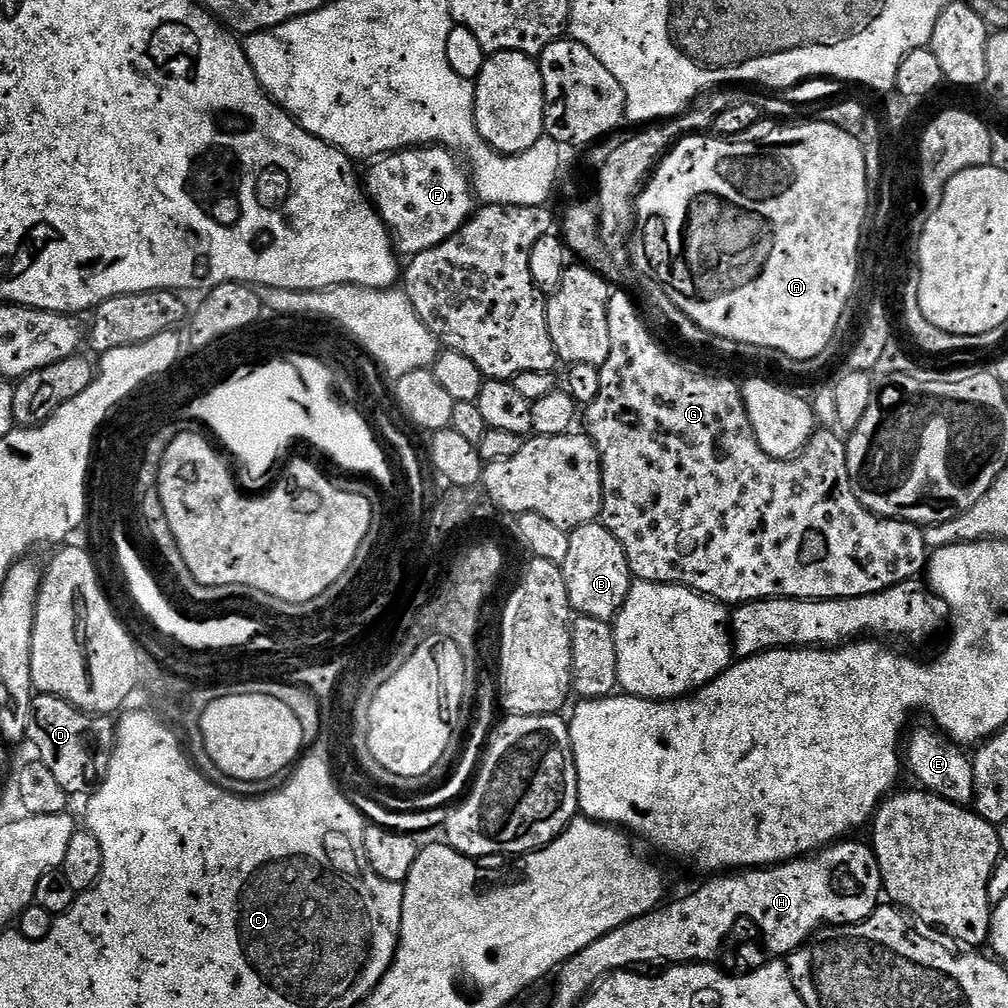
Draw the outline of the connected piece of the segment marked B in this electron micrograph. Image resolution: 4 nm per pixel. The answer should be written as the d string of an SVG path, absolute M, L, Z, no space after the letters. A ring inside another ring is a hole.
M603 523L578 526L568 533L570 551L566 554L566 562L562 566L566 578L566 594L570 594L570 606L573 613L599 620L615 621L622 610L622 602L626 602L626 594L630 594L634 577L626 562L626 554L605 528Z

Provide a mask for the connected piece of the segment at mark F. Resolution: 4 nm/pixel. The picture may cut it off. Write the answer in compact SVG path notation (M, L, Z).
M421 146L406 148L377 159L368 172L366 195L372 201L376 213L384 219L384 225L392 233L393 245L401 257L411 258L430 250L446 238L450 238L470 219L478 207L478 201L470 179L470 172L458 161L457 153L443 146Z

